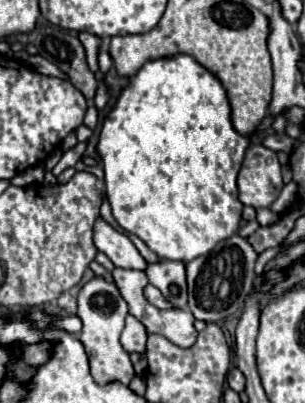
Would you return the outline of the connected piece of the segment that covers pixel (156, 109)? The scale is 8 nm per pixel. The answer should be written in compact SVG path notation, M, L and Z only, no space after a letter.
M177 54L173 58L161 58L161 60L153 60L147 62L133 78L131 84L121 92L115 108L107 114L103 128L101 128L101 138L99 138L99 154L101 154L101 162L103 162L103 170L105 170L105 192L107 192L107 200L111 204L113 216L119 222L121 228L125 228L127 232L139 236L147 248L151 252L155 252L159 258L165 260L179 260L179 262L191 262L201 254L211 252L221 240L227 240L229 236L233 236L233 232L239 230L239 222L241 222L241 210L243 204L237 198L237 190L235 190L235 176L239 174L245 150L250 143L250 136L241 136L239 132L233 130L231 126L231 108L227 102L227 94L221 86L221 82L207 72L199 62L195 62L191 56L187 54Z

